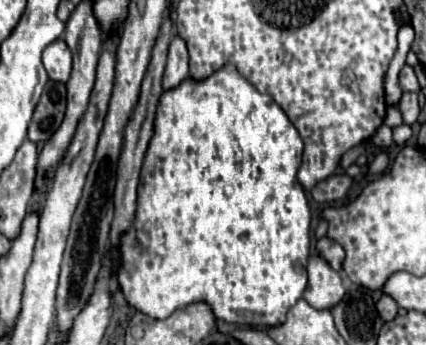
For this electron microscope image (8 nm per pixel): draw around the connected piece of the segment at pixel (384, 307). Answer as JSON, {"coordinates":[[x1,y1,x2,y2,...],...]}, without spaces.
{"coordinates":[[382,295,380,297,380,301,376,303,376,309,378,309,378,315,380,315,380,319,386,323,386,321,392,321,394,317,396,317,396,313,398,313,398,305,396,305,396,301,392,299,392,297,388,297,388,295]]}

